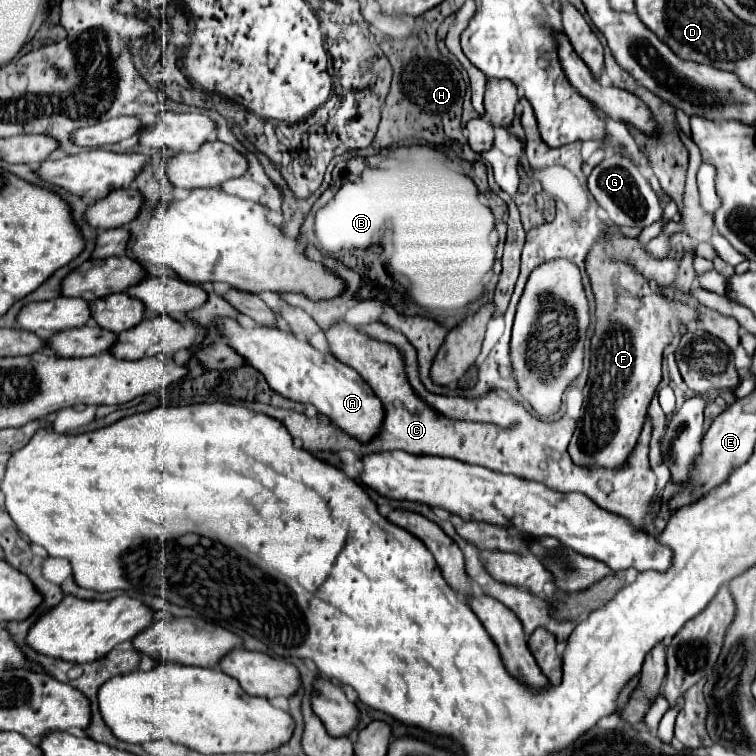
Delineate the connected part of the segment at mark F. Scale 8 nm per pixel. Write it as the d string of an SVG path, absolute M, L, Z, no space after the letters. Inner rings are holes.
M596 244L592 252L588 254L586 260L588 276L592 282L592 290L596 296L596 328L592 336L592 346L590 346L590 378L584 388L584 406L582 406L582 416L578 420L576 432L570 440L568 452L574 464L594 468L616 468L624 464L624 460L630 456L632 448L636 446L636 440L640 436L648 404L660 384L662 378L662 350L666 344L672 340L670 332L670 318L678 316L682 322L696 320L696 310L680 304L680 302L670 302L664 298L660 292L652 290L650 284L636 274L630 266L612 262L606 254L606 244Z

